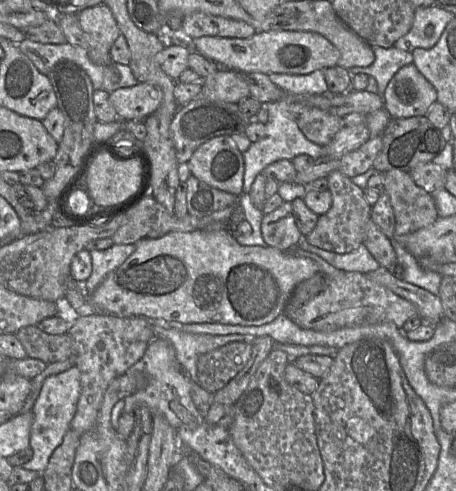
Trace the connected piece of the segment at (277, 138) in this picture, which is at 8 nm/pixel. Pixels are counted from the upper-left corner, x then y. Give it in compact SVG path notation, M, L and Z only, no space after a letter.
M280 100L269 103L262 103L267 110L268 119L265 123L266 134L256 142L252 142L247 151L243 154L244 159L244 178L243 193L250 192L254 179L264 168L278 160L293 160L299 155L309 155L313 159L319 159L326 156L326 149L318 144L308 140L302 131L298 128L295 120L289 112L290 103L286 100Z

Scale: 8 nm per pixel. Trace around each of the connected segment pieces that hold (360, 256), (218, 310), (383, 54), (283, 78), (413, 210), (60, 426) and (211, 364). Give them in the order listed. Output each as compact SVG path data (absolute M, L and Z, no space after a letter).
M302 238L296 246L307 252L318 255L331 266L339 270L367 274L377 270L380 267L378 261L372 256L363 243L357 249L345 254L338 254L335 252L323 250L311 245L304 238Z
M228 230L170 232L161 238L138 241L134 252L108 274L87 299L94 312L117 317L164 319L179 324L261 326L284 313L297 285L319 272L318 265L310 258L268 245L242 246Z
M372 47L375 60L367 67L352 67L348 72L353 74L366 74L376 80L378 86L378 94L383 96L383 93L395 73L405 65L413 63L412 54L396 48Z
M323 70L306 75L271 73L268 77L276 86L292 95L328 93Z
M391 170L382 173L394 216L394 235L404 235L434 223L439 217L432 194L419 187L408 172Z
M75 365L46 378L31 411L34 419L31 425L29 447L33 455L30 461L23 464L24 469L36 471L40 475L46 469L53 451L62 443L75 416L80 393L80 371Z
M232 342L198 357L198 384L214 395L224 388L247 364L252 344Z

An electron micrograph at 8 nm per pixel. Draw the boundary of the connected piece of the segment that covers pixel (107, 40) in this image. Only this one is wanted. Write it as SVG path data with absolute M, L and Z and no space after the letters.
M101 3L80 11L77 17L89 47L109 54L111 46L120 35L109 7Z

